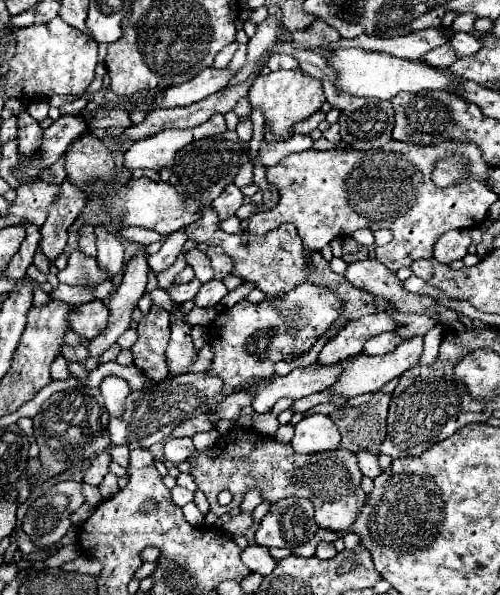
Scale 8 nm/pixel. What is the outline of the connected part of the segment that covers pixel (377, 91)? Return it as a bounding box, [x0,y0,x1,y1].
[327,49,457,99]

